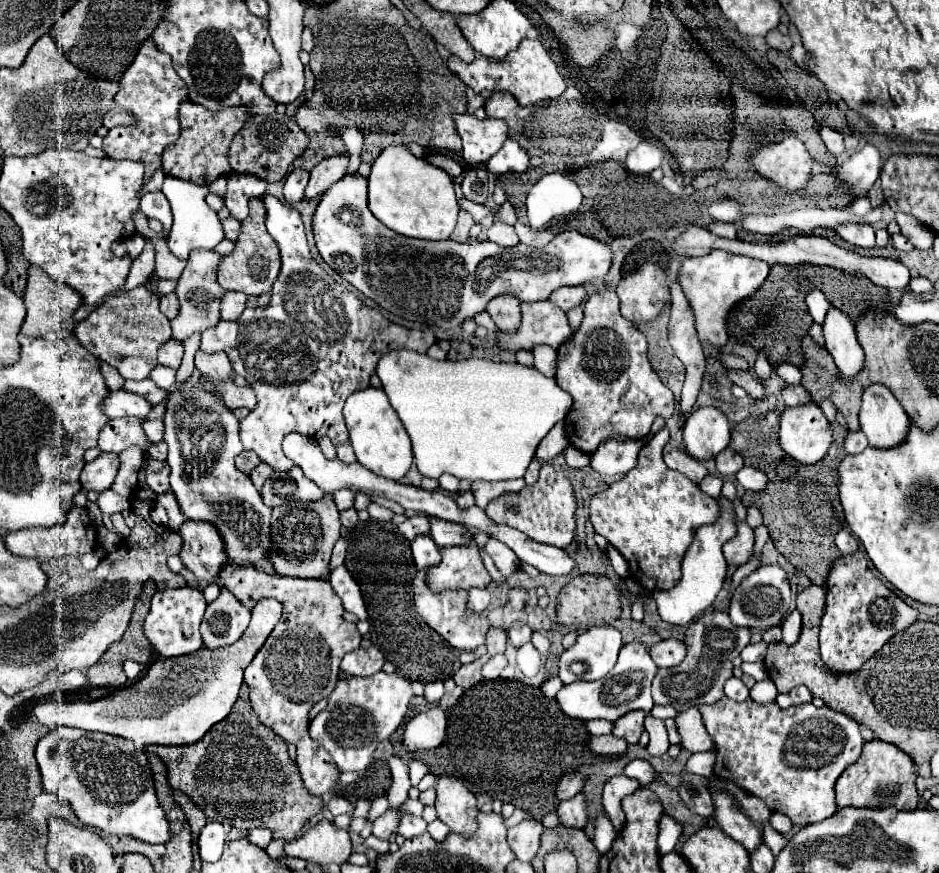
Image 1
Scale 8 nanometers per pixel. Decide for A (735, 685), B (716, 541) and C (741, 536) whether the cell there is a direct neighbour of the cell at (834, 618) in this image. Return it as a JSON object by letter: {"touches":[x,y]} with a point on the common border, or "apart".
{"A":"apart","B":"apart","C":"apart"}

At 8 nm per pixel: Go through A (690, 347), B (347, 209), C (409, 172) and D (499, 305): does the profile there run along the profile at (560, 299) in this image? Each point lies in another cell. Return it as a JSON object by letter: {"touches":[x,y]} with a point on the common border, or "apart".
{"A":"apart","B":{"touches":[562,287]},"C":"apart","D":"apart"}

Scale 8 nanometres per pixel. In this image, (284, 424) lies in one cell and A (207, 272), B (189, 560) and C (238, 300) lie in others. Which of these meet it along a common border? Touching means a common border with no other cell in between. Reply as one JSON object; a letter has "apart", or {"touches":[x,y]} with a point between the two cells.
{"A":{"touches":[212,327]},"B":"apart","C":{"touches":[236,319]}}

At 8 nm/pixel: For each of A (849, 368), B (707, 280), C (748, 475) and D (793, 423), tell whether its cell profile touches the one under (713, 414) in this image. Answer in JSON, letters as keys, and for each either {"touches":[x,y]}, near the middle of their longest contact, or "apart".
{"A":"apart","B":"apart","C":"apart","D":"apart"}

